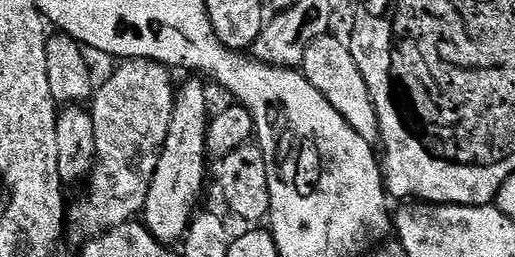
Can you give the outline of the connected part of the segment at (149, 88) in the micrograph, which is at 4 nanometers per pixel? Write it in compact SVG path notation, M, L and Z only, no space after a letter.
M131 59L120 66L93 99L95 145L91 149L89 189L67 209L68 222L83 229L98 230L128 220L127 209L122 204L129 193L142 188L145 175L140 167L145 163L145 154L152 156L153 143L157 145L164 140L175 110L177 89L175 83L173 87L172 72L164 63Z

